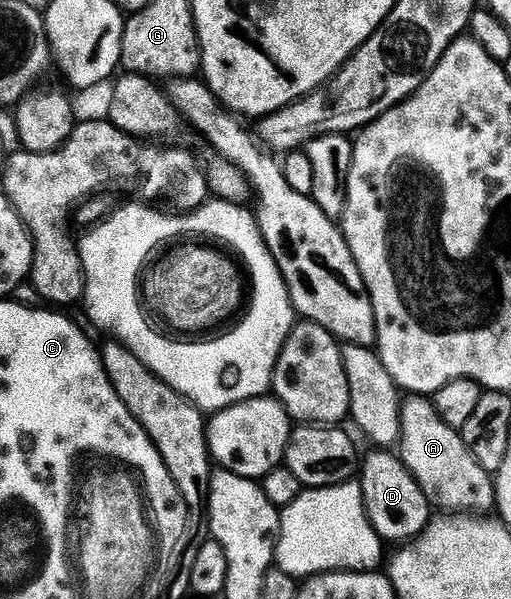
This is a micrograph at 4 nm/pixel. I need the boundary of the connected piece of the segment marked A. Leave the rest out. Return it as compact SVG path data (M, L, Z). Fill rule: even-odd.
M407 395L402 401L402 435L400 441L400 459L410 473L416 478L420 490L430 500L435 509L443 508L446 514L490 514L495 511L494 480L491 473L485 472L472 458L468 446L462 440L459 429L446 425L433 403L427 397Z

